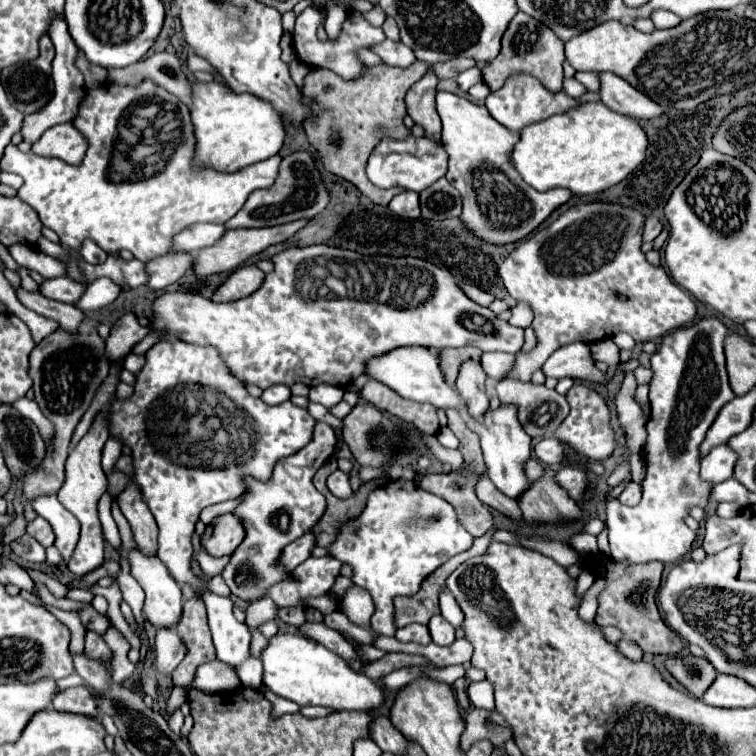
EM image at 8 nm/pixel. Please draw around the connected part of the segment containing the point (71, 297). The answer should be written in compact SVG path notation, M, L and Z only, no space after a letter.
M68 276L54 278L54 280L44 280L44 284L40 286L40 292L46 298L66 302L66 304L76 304L80 300L80 296L86 292L86 284L80 284L78 280L72 280Z

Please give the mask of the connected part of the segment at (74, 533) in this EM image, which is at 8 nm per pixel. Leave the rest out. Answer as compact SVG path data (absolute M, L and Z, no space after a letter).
M56 494L36 496L32 500L32 508L36 510L38 516L42 516L44 520L50 522L50 526L54 528L54 534L56 534L54 546L62 552L64 562L68 562L68 558L72 556L72 550L78 542L78 534L80 534L78 520L74 520L74 516L60 504Z

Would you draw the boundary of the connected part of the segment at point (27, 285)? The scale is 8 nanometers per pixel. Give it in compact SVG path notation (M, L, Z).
M19 267L18 274L21 278L22 287L30 292L39 292L38 284L36 284L32 277L27 273L29 273L27 268Z

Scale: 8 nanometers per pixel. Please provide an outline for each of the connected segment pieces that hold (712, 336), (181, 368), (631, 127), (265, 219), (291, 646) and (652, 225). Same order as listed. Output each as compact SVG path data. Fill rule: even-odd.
M706 316L700 322L694 322L692 326L684 326L678 330L672 330L662 338L662 344L652 354L652 382L650 382L650 420L646 422L648 440L646 440L646 452L642 452L646 460L646 478L642 484L642 500L638 506L624 506L618 500L612 500L606 506L608 512L608 542L610 542L610 554L616 560L630 560L630 562L676 562L680 560L692 546L696 534L684 524L686 510L690 506L704 508L704 502L710 484L706 484L700 476L700 458L698 458L698 444L704 440L706 428L710 426L710 420L718 414L718 410L734 398L734 392L728 384L726 366L724 366L724 336L728 328L714 316Z
M164 340L154 344L146 352L146 364L136 376L134 394L122 402L114 400L110 408L110 432L132 448L134 458L134 480L142 490L142 496L158 524L158 558L166 564L178 584L192 584L194 588L204 586L202 578L196 578L190 570L194 554L192 532L202 508L224 500L238 498L244 492L242 476L250 474L258 480L270 476L270 468L282 458L304 448L312 436L316 420L306 408L294 406L290 400L278 406L268 406L260 398L248 394L244 384L238 384L226 372L218 352L214 348L202 348L180 340ZM214 408L226 408L226 446L218 444L218 432L224 432L224 420L214 414Z
M588 102L582 108L526 126L512 150L514 168L526 184L540 192L568 188L578 196L598 194L622 182L644 156L646 134L640 124L630 116L612 112L602 102Z
M294 152L286 158L282 158L276 182L270 188L254 190L248 196L246 204L224 226L226 226L226 230L280 226L280 224L288 224L292 220L310 218L310 216L318 214L322 208L326 208L326 204L328 204L328 192L322 184L322 178L316 170L312 156L308 152Z
M302 634L272 636L260 658L264 664L262 686L300 706L328 706L332 710L366 712L380 706L384 700L382 686L378 682L366 678L362 672L354 672L338 654Z
M646 218L642 240L644 240L644 242L652 242L660 232L662 232L662 224L660 224L660 220L658 220L658 218Z

